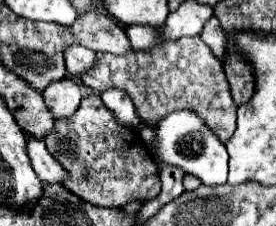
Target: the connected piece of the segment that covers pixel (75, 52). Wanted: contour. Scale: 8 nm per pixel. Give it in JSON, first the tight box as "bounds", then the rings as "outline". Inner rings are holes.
{"bounds":[64,45,96,75],"outline":[[[70,45],[64,49],[64,61],[66,61],[66,71],[72,75],[80,75],[82,71],[90,69],[96,61],[96,55],[92,49],[86,49],[82,45]]]}

